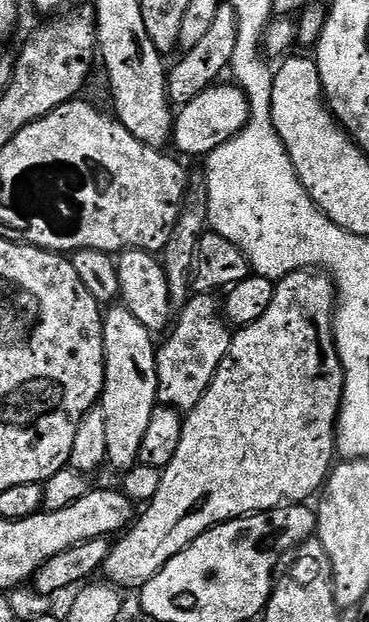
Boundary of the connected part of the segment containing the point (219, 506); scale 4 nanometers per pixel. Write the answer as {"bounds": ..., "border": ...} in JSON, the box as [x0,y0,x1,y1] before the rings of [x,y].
{"bounds":[101,270,345,588],"border":[[[298,270],[292,274],[282,275],[275,282],[273,304],[269,304],[265,316],[261,316],[253,324],[242,327],[232,337],[229,352],[225,356],[225,360],[221,360],[219,370],[213,376],[205,396],[201,396],[198,404],[184,417],[181,444],[177,444],[177,453],[173,455],[173,460],[168,466],[162,467],[161,488],[157,492],[157,496],[153,496],[153,500],[146,503],[144,510],[147,511],[144,514],[142,511],[136,517],[130,529],[118,539],[120,542],[116,541],[112,545],[101,571],[102,577],[107,577],[104,579],[108,583],[119,588],[124,588],[123,586],[141,588],[146,582],[153,580],[153,576],[157,576],[157,572],[161,572],[161,568],[165,568],[165,564],[169,564],[169,560],[173,560],[173,556],[177,556],[177,552],[181,552],[186,546],[193,544],[193,540],[197,540],[197,536],[201,536],[207,530],[212,530],[213,527],[220,526],[222,522],[228,522],[234,518],[245,518],[248,514],[260,514],[263,510],[272,510],[288,504],[306,503],[311,500],[307,498],[313,497],[315,493],[316,497],[324,489],[327,475],[331,473],[333,463],[337,458],[335,435],[339,415],[345,406],[345,377],[343,378],[345,363],[341,357],[340,347],[335,347],[336,323],[333,319],[336,314],[337,289],[334,281],[326,273],[315,270]]]}

